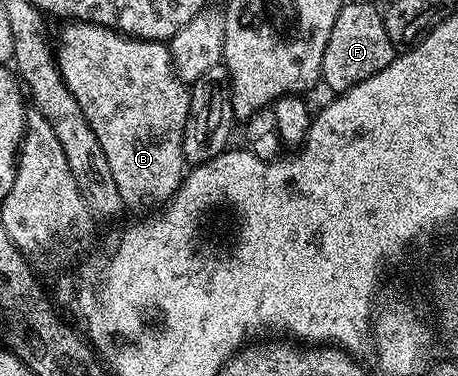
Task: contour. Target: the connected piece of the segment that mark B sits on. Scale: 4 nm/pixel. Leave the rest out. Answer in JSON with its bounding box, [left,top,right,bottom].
[55,22,191,206]

